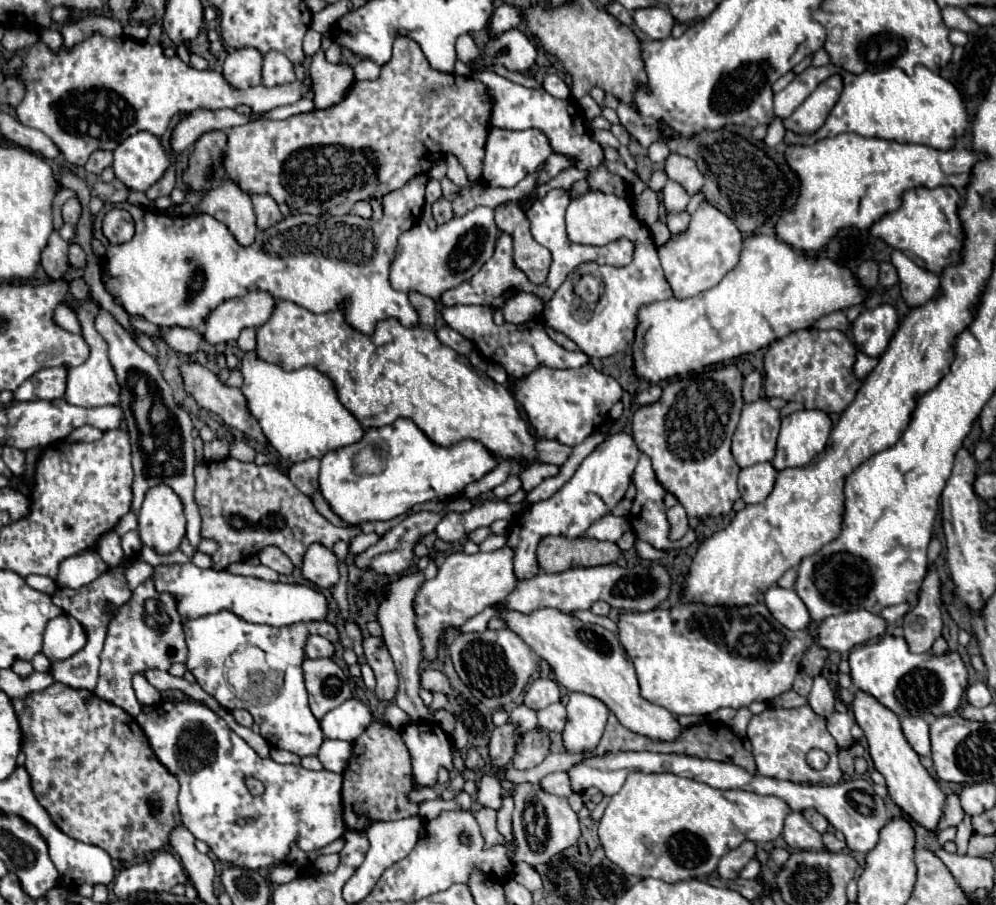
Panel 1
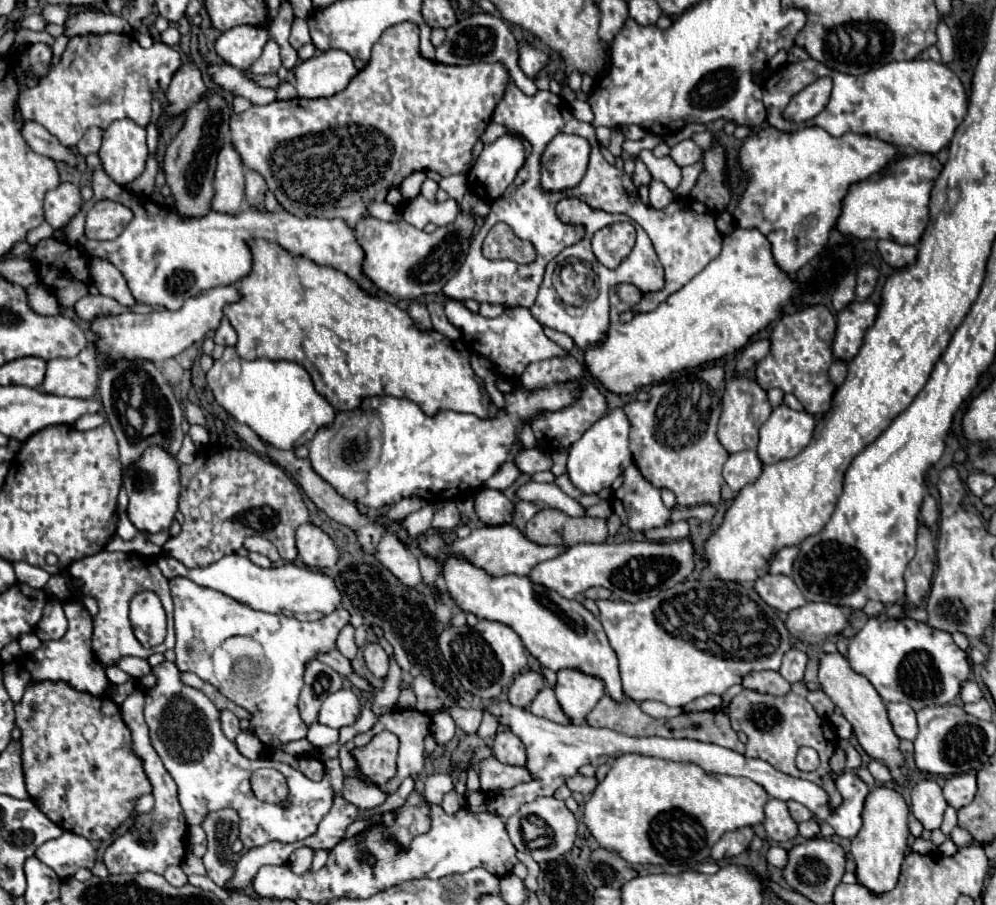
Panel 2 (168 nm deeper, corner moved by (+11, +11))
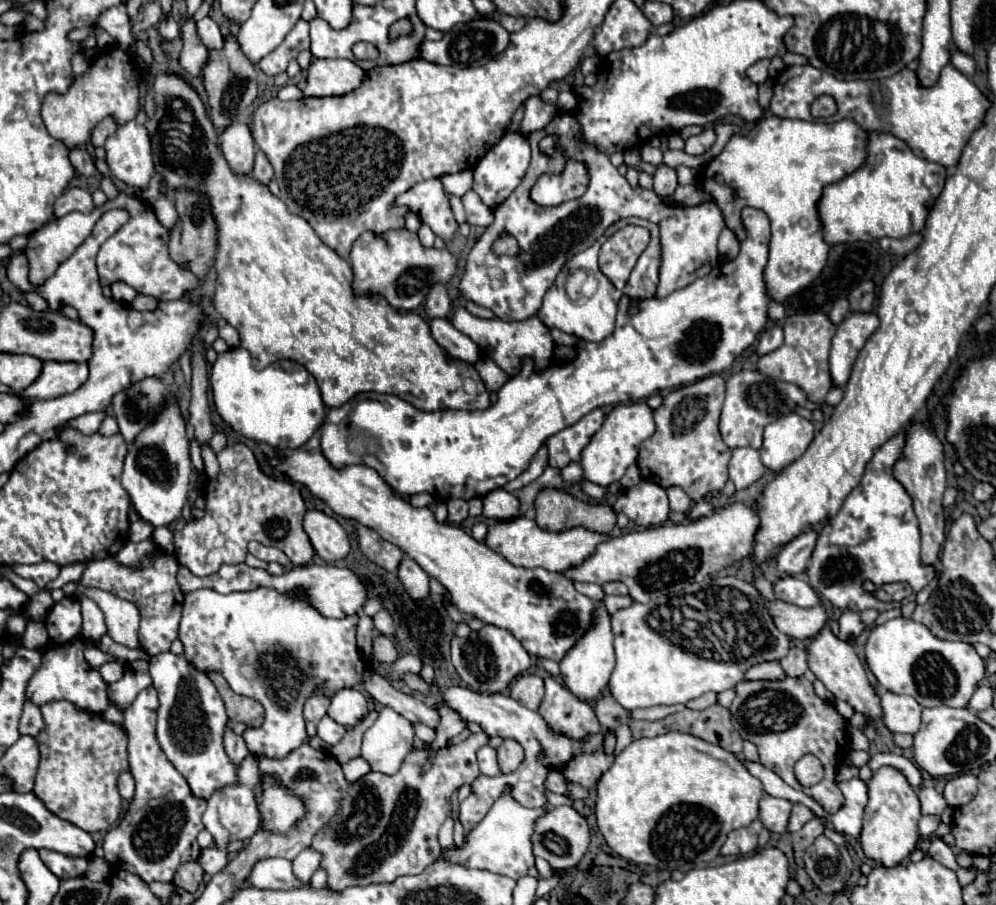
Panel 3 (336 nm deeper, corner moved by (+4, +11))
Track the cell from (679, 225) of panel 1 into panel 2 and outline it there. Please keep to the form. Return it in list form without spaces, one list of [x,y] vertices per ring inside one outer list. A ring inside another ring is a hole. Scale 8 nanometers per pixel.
[[[653,179],[653,181],[649,183],[649,203],[651,203],[651,207],[663,209],[663,207],[667,207],[667,205],[673,201],[673,197],[675,197],[675,195],[673,195],[661,181]]]

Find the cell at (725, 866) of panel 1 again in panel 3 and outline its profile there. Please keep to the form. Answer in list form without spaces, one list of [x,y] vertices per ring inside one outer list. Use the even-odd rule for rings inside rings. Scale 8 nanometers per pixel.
[[[756,819],[752,821],[752,825],[730,831],[726,843],[722,845],[722,855],[730,857],[740,857],[740,855],[748,855],[752,851],[756,851],[756,841],[758,841],[758,833],[762,831],[762,823]]]

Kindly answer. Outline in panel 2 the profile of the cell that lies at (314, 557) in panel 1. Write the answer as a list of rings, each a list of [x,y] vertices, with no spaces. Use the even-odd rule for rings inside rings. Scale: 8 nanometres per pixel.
[[[303,523],[297,529],[297,549],[299,557],[307,567],[327,569],[333,567],[339,559],[337,545],[333,539],[317,525]]]

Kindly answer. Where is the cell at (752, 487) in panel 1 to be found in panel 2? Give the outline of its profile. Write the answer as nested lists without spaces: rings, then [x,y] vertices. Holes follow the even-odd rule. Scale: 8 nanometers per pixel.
[[[745,449],[729,455],[727,463],[723,465],[723,479],[737,493],[745,485],[753,483],[761,475],[761,469],[763,469],[763,463],[759,461],[757,453],[751,449]]]

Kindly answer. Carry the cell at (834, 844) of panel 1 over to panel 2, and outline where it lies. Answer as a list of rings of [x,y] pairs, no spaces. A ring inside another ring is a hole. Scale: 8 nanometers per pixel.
[[[809,819],[805,823],[799,823],[799,835],[805,837],[805,839],[811,839],[811,837],[817,837],[819,835],[819,825],[815,819]]]

